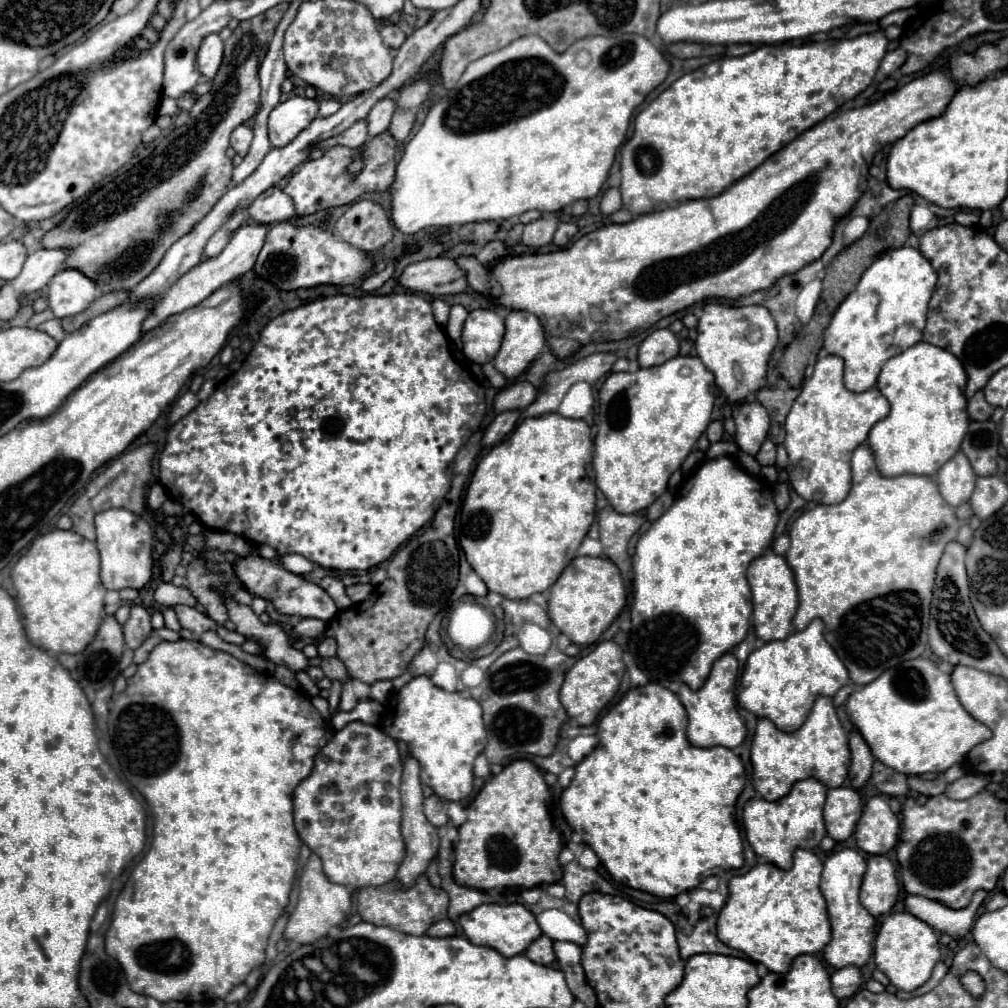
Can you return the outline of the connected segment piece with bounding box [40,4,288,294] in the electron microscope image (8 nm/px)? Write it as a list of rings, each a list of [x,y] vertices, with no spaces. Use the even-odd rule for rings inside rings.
[[[278,4],[260,16],[242,20],[232,32],[232,36],[224,42],[224,60],[216,78],[212,80],[212,92],[196,100],[194,108],[190,110],[188,124],[184,124],[182,128],[174,128],[168,136],[164,136],[164,140],[158,140],[158,146],[150,152],[150,156],[98,188],[92,196],[72,208],[58,226],[54,226],[42,236],[42,248],[62,248],[70,252],[62,268],[80,270],[84,276],[96,282],[104,294],[114,290],[132,290],[158,266],[164,252],[178,238],[186,236],[194,228],[194,224],[198,224],[210,212],[210,208],[220,200],[220,196],[228,190],[232,182],[232,160],[226,156],[230,134],[236,126],[252,118],[260,106],[258,66],[272,38],[268,32],[262,30],[262,22],[270,16],[270,20],[278,24],[286,10],[288,4]]]

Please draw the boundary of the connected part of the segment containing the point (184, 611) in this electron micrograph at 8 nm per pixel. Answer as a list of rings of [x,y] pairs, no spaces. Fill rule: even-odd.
[[[174,606],[174,612],[176,612],[182,628],[192,630],[194,634],[202,634],[206,630],[216,628],[216,624],[206,614],[198,612],[196,608],[190,608],[190,606]]]

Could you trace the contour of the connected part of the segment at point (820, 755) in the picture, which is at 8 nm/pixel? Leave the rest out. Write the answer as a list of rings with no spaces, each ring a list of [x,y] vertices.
[[[818,696],[806,722],[792,732],[778,730],[768,718],[760,718],[752,740],[752,766],[752,784],[764,800],[780,800],[790,792],[794,782],[804,778],[816,778],[828,788],[842,786],[850,768],[850,748],[832,698]]]

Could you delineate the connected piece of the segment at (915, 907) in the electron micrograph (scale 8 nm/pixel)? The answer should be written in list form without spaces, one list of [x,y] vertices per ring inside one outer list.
[[[978,890],[972,898],[972,902],[962,908],[962,910],[952,910],[946,908],[944,904],[936,902],[936,900],[926,900],[924,896],[906,896],[906,908],[910,910],[910,914],[918,916],[920,920],[926,920],[926,924],[930,924],[934,930],[946,932],[954,938],[962,938],[974,924],[978,906],[982,904],[982,900],[988,896],[988,892]]]

